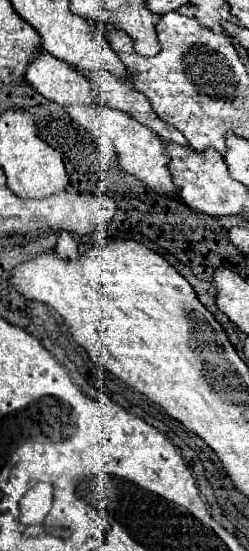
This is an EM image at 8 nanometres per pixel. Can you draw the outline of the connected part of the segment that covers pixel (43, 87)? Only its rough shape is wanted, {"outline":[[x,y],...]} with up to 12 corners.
{"outline":[[38,50],[26,80],[58,104],[94,104],[92,84]]}

